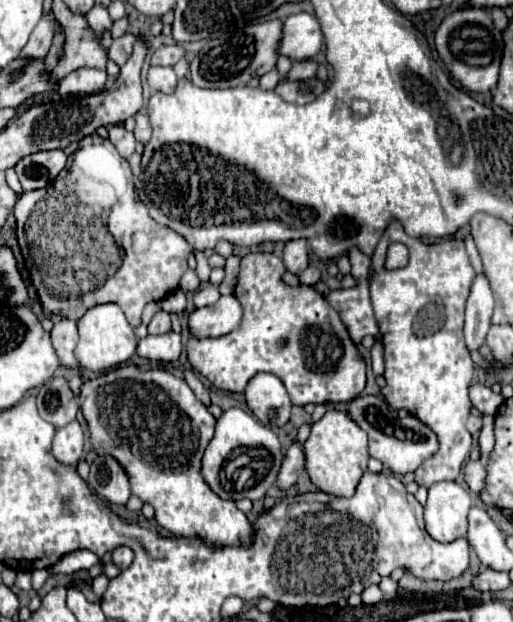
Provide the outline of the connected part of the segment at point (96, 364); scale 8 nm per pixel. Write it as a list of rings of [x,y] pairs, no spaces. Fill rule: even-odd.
[[[99,304],[89,308],[79,320],[77,320],[77,330],[79,330],[79,342],[75,348],[75,358],[79,364],[87,370],[107,370],[117,364],[127,362],[137,348],[137,336],[133,328],[129,326],[127,318],[123,316],[123,310],[117,304]]]

